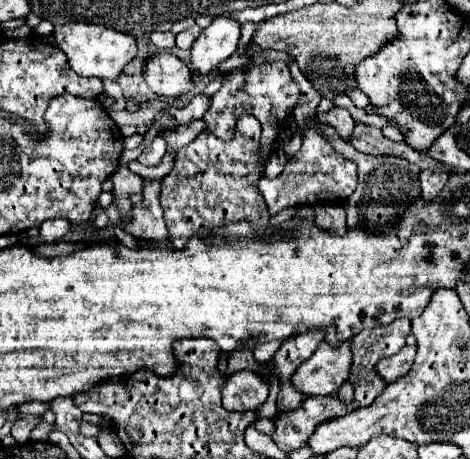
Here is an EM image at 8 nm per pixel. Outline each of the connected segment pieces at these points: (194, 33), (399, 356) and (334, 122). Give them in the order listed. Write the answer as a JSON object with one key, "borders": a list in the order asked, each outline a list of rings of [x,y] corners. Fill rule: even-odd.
{"borders":[[[[193,26],[193,28],[183,30],[183,32],[179,32],[177,38],[175,38],[175,46],[181,48],[181,50],[189,50],[189,48],[193,46],[193,42],[197,40],[199,34],[201,34],[201,28],[199,28],[199,26]]],[[[405,346],[395,356],[389,356],[389,358],[383,358],[381,362],[377,362],[375,364],[375,372],[383,378],[383,382],[391,384],[391,382],[399,380],[403,374],[407,374],[407,370],[411,368],[413,358],[415,358],[415,348],[413,346]]],[[[335,106],[335,108],[331,108],[329,112],[323,112],[323,114],[317,112],[317,114],[315,114],[315,120],[321,122],[321,124],[333,126],[345,142],[351,140],[351,132],[353,132],[353,124],[355,124],[355,122],[353,122],[349,110]]]]}

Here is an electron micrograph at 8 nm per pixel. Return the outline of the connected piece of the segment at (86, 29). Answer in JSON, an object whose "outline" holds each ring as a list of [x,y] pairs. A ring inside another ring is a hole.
{"outline":[[[85,22],[63,24],[63,26],[55,26],[53,34],[59,48],[67,54],[69,66],[79,76],[97,76],[97,78],[117,80],[123,68],[135,58],[135,52],[137,52],[137,42],[131,34],[105,28],[99,24],[85,24]]]}

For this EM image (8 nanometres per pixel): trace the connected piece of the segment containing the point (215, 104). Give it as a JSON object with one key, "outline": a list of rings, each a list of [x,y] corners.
{"outline":[[[285,62],[273,64],[251,64],[235,68],[225,80],[221,90],[211,98],[211,106],[205,112],[203,120],[207,130],[213,132],[221,140],[231,140],[235,134],[235,122],[241,114],[255,116],[263,126],[261,136],[261,156],[267,160],[269,154],[275,150],[277,132],[281,132],[281,122],[287,122],[287,114],[295,108],[297,100],[301,98],[297,82],[291,78],[289,66]]]}

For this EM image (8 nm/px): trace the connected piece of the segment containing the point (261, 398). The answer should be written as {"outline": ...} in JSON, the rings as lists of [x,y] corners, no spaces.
{"outline":[[[239,370],[227,376],[223,388],[223,408],[233,412],[259,410],[267,400],[269,388],[259,374],[251,370]]]}

